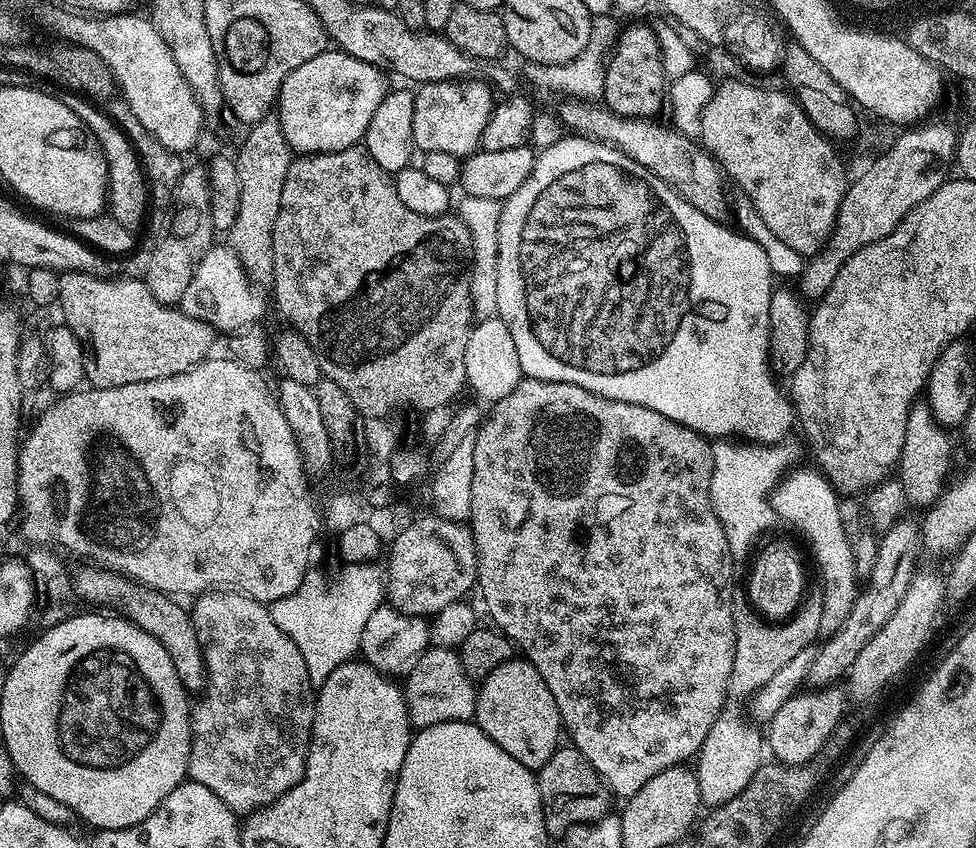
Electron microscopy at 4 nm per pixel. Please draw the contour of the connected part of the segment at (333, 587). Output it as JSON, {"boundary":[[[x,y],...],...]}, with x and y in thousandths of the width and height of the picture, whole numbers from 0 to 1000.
{"boundary":[[[388,664],[352,665],[341,677],[337,689],[335,677],[320,667],[309,682],[305,696],[301,696],[301,700],[293,700],[293,705],[285,705],[277,713],[277,721],[281,738],[285,738],[285,743],[289,743],[289,748],[293,748],[293,752],[297,752],[301,762],[305,762],[305,768],[314,781],[318,804],[321,809],[327,809],[334,804],[334,800],[338,800],[338,795],[342,795],[342,790],[346,790],[346,785],[350,785],[368,770],[371,743],[375,743],[379,724],[390,717],[394,708],[395,675]]]}

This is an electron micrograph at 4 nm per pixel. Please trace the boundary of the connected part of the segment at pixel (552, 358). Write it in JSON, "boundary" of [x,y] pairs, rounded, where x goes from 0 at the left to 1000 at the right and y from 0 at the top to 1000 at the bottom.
{"boundary":[[[589,158],[579,159],[577,165],[568,167],[568,172],[556,176],[549,185],[549,196],[543,205],[543,210],[539,210],[539,215],[535,215],[535,219],[531,219],[531,224],[527,224],[527,229],[523,229],[514,241],[510,295],[510,361],[508,366],[510,373],[515,376],[518,384],[523,387],[524,397],[527,399],[528,412],[531,413],[531,427],[534,428],[536,442],[546,448],[580,450],[588,455],[596,455],[609,465],[620,467],[626,472],[645,474],[654,479],[662,479],[666,483],[674,483],[674,488],[678,488],[682,493],[686,493],[691,498],[695,498],[699,502],[711,507],[716,514],[722,517],[750,517],[750,513],[754,513],[758,514],[754,517],[761,517],[763,520],[774,521],[779,526],[791,526],[796,521],[802,520],[799,518],[801,518],[810,505],[814,505],[814,478],[808,463],[804,461],[804,459],[802,462],[802,460],[795,454],[797,448],[791,438],[787,417],[789,351],[793,343],[793,334],[791,335],[791,330],[793,331],[793,322],[789,318],[789,309],[785,304],[785,295],[781,295],[781,290],[777,290],[777,285],[773,285],[757,271],[751,271],[751,274],[749,274],[749,271],[742,265],[742,262],[730,259],[723,252],[719,252],[719,248],[707,243],[707,238],[700,236],[682,215],[678,215],[673,208],[666,205],[658,196],[654,196],[654,191],[641,186],[641,182],[637,182],[633,177],[629,177],[620,170],[609,169],[607,165],[600,165]]]}

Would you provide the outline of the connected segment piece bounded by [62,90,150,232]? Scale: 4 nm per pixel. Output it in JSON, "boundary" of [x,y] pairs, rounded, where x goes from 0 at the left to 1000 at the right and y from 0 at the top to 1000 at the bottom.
{"boundary":[[[70,106],[65,110],[64,117],[84,144],[102,170],[105,182],[109,186],[111,197],[111,233],[109,237],[110,249],[117,257],[121,257],[124,267],[129,267],[129,271],[139,274],[142,264],[149,263],[154,250],[154,232],[152,230],[152,210],[149,195],[143,195],[143,184],[139,180],[139,175],[131,165],[131,160],[125,152],[121,151],[107,133],[97,127],[97,121],[91,120],[85,112],[77,107]]]}

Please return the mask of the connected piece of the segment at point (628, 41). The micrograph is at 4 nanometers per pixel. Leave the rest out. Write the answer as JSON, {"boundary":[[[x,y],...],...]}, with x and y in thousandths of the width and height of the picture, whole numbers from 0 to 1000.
{"boundary":[[[648,26],[643,34],[631,44],[629,55],[618,77],[618,121],[634,137],[658,137],[668,139],[682,123],[682,91],[680,66],[676,63],[676,50],[667,27]]]}

